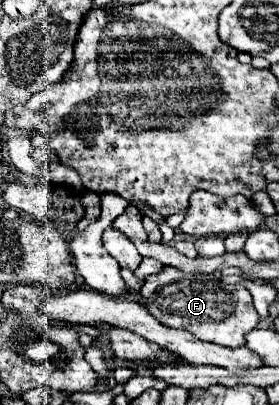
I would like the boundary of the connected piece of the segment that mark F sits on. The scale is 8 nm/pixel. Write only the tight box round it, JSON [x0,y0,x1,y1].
[141,266,259,348]

